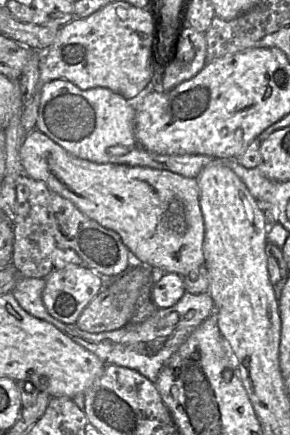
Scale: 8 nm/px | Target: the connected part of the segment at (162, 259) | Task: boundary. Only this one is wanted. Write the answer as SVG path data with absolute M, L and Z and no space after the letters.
M36 128L27 134L20 149L20 160L26 175L44 182L53 193L69 199L87 217L117 232L129 249L134 262L159 273L176 273L181 277L205 264L205 228L199 204L197 178L186 178L170 171L148 167L100 164L81 159Z

